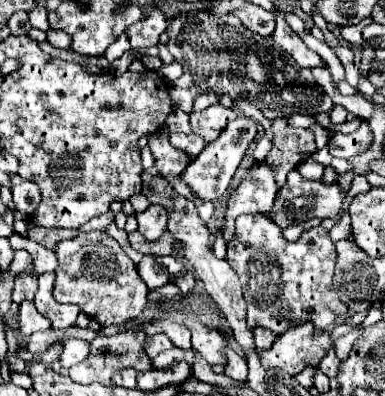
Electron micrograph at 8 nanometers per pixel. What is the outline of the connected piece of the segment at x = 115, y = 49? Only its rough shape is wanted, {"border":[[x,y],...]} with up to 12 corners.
{"border":[[126,31],[107,48],[112,63],[129,49]]}

